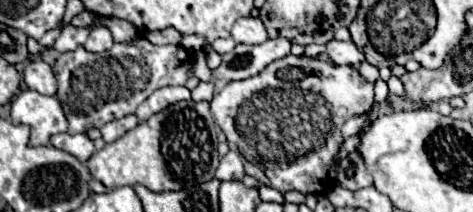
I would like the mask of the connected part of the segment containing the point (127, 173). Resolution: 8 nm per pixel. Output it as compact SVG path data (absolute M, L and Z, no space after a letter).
M182 100L128 130L116 142L94 152L88 160L88 170L92 178L108 188L144 184L152 192L164 192L184 190L212 180L218 160L216 124L210 116L210 104Z

